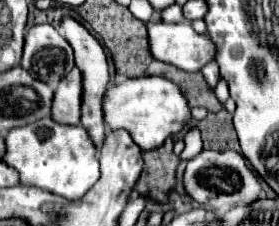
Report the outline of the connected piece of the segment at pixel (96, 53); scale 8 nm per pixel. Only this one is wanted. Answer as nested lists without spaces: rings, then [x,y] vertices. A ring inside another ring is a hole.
[[[65,16],[61,18],[61,30],[63,36],[67,38],[67,42],[73,46],[75,50],[75,64],[77,68],[83,72],[83,108],[81,108],[81,124],[91,132],[91,140],[95,140],[97,146],[101,146],[103,136],[105,136],[105,120],[103,120],[103,96],[105,90],[109,86],[109,64],[107,64],[107,56],[103,52],[103,46],[99,44],[99,40],[89,34],[89,30],[75,18]]]

